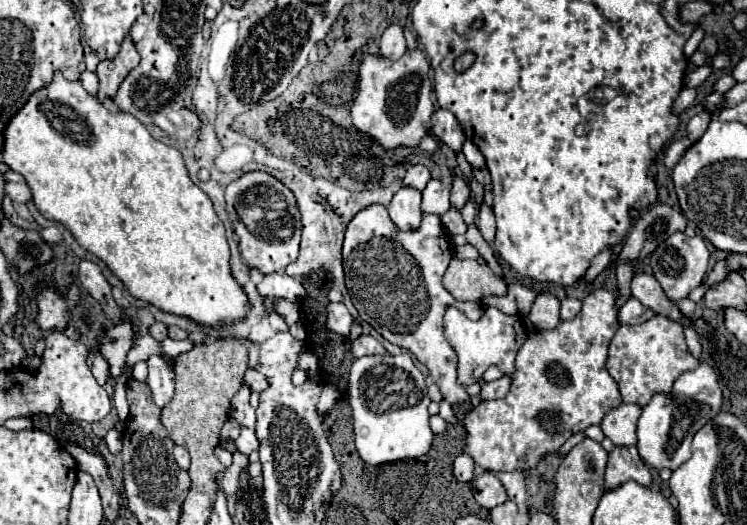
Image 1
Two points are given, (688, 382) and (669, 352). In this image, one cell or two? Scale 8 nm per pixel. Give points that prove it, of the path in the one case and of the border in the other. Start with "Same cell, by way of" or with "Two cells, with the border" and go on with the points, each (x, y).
Two cells, with the border (642, 408), (647, 403), (649, 403), (651, 397), (655, 395), (655, 393), (670, 393), (673, 383), (683, 373), (696, 369), (700, 365), (700, 362)

